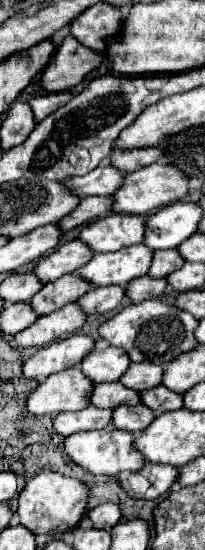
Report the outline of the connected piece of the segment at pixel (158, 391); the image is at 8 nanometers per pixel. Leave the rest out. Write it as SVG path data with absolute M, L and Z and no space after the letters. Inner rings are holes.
M162 385L150 389L150 391L144 391L142 393L142 399L144 399L144 405L154 409L156 413L166 413L166 411L176 411L176 409L182 409L184 407L184 401L182 401L182 395L180 393L174 393Z

